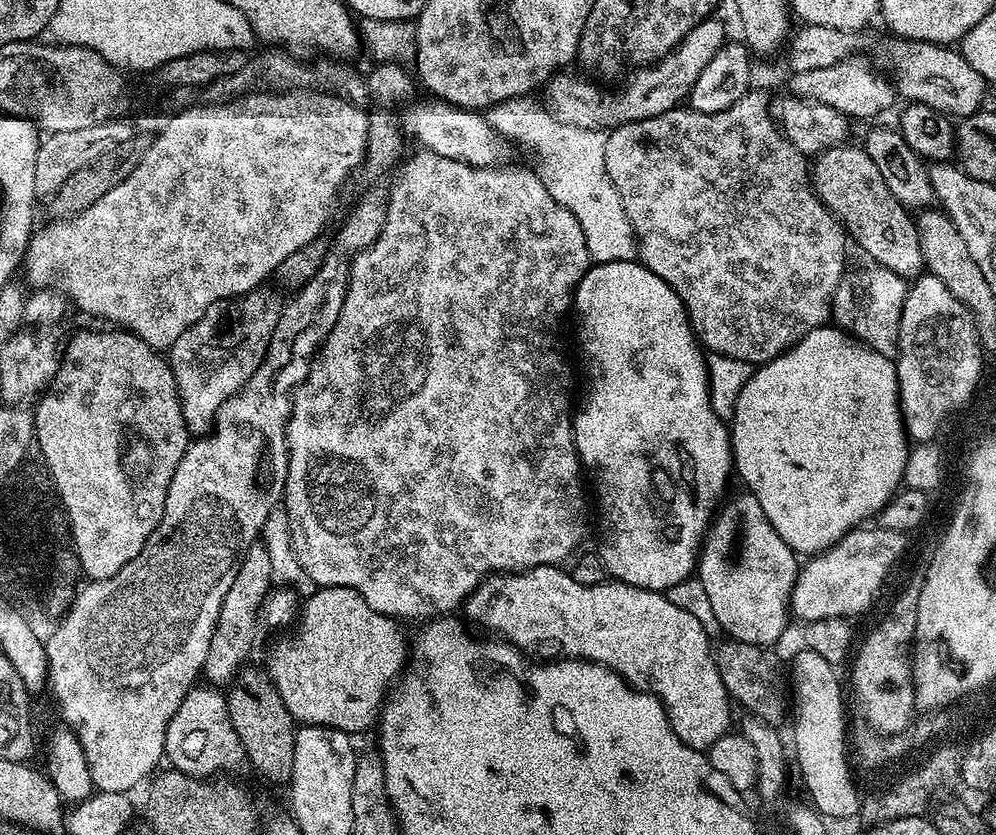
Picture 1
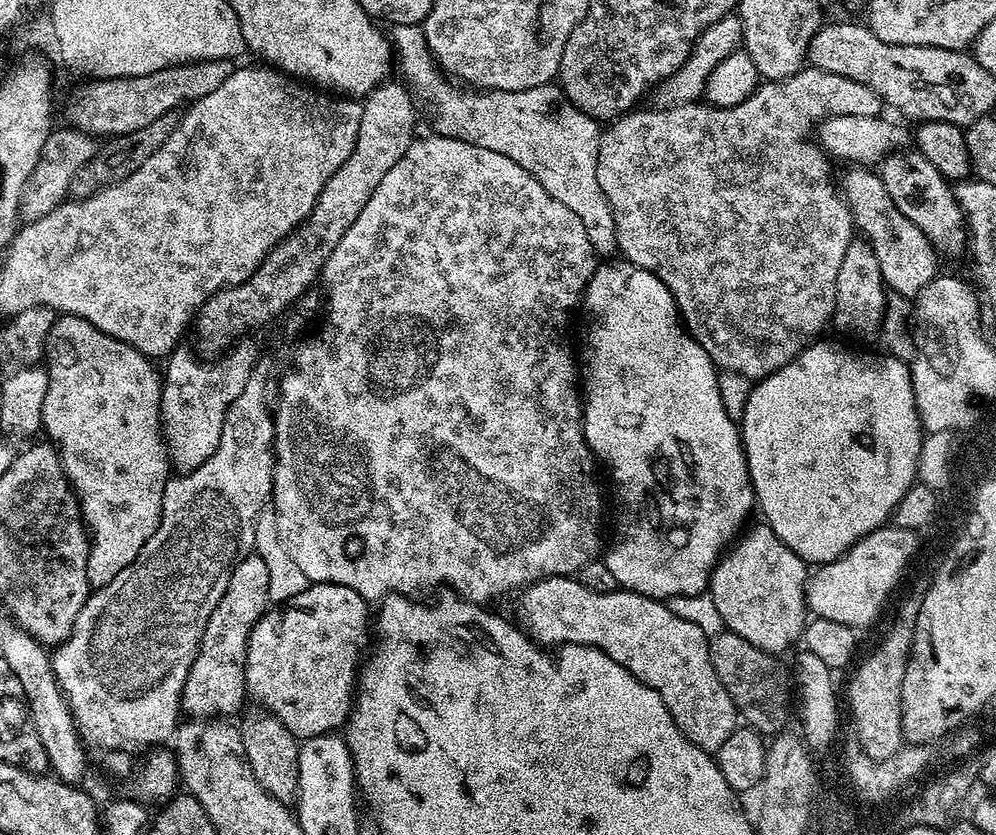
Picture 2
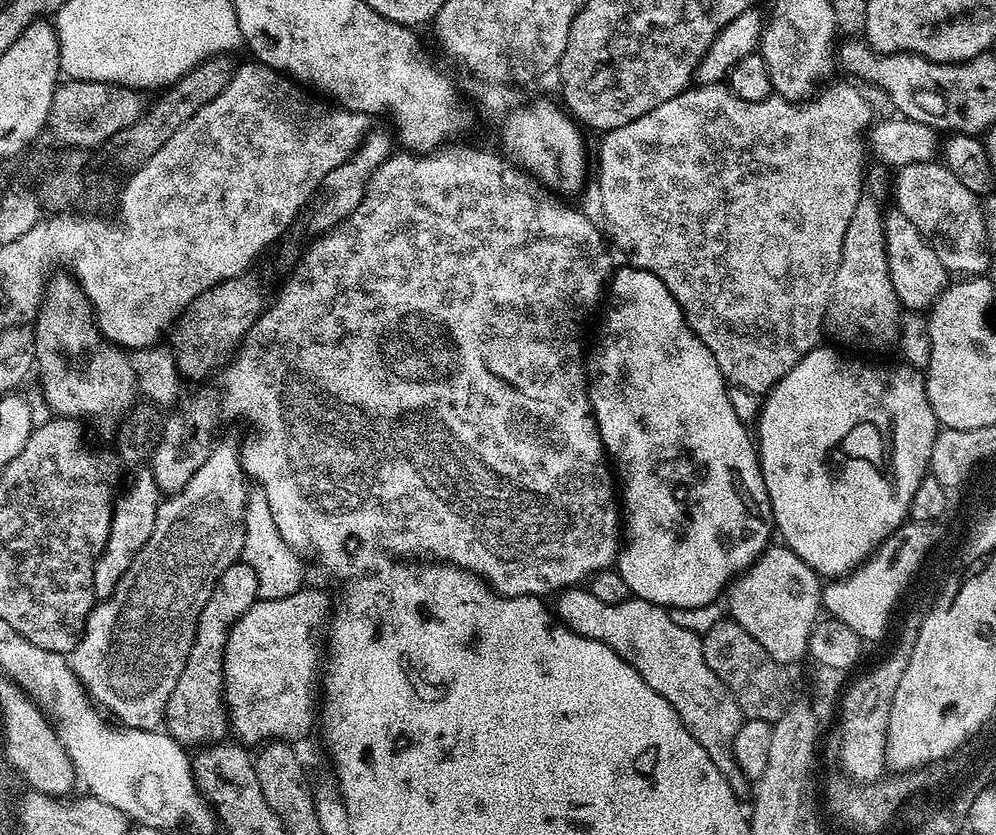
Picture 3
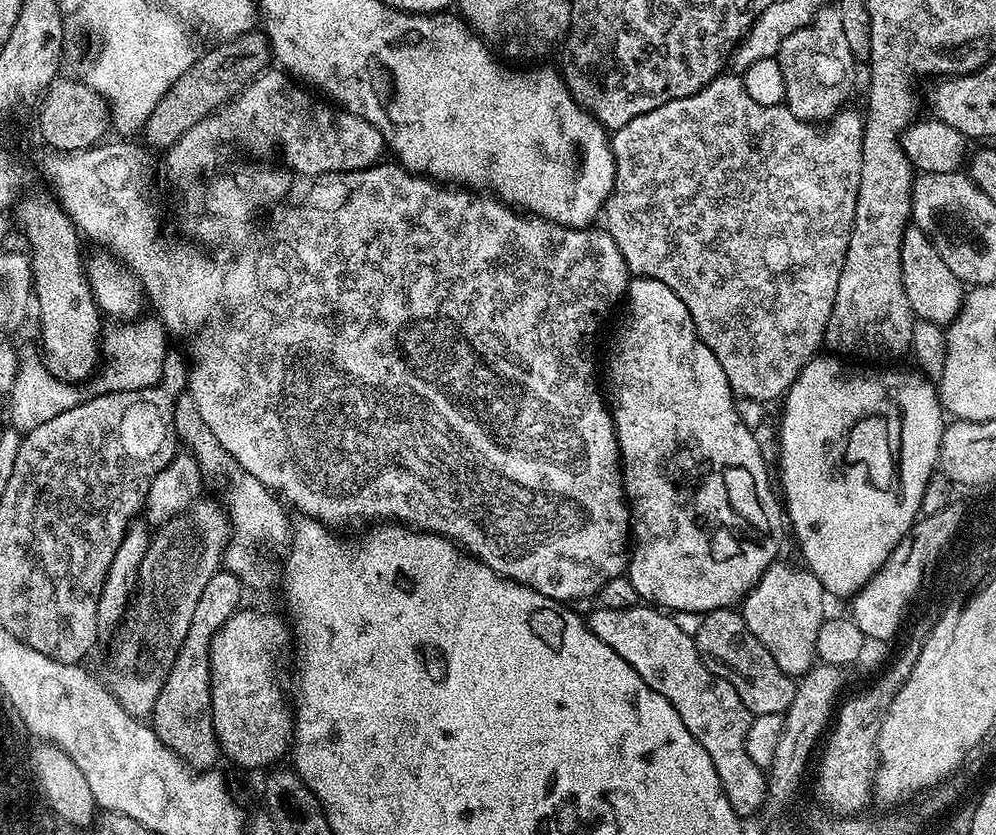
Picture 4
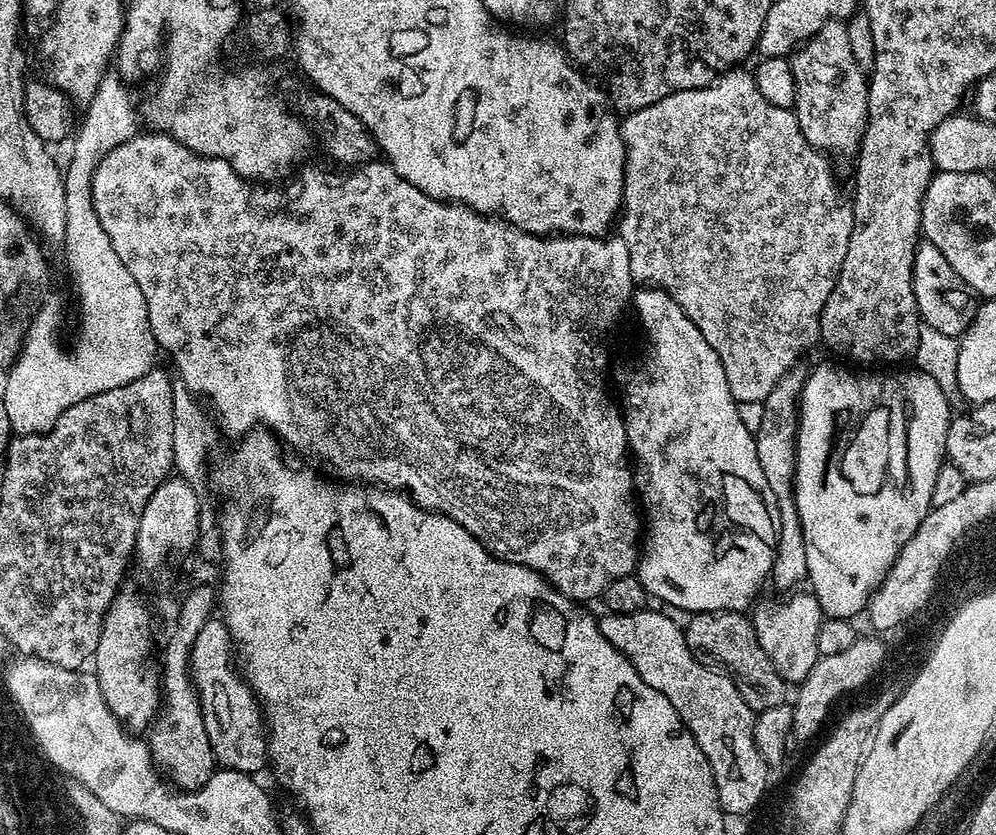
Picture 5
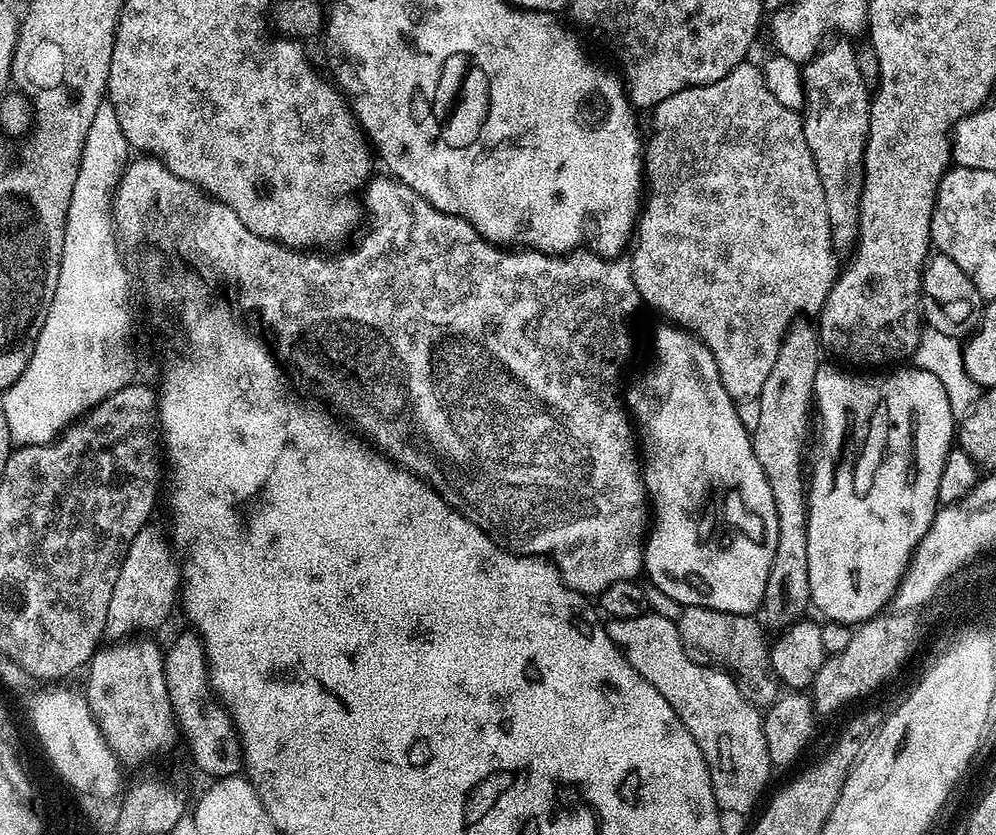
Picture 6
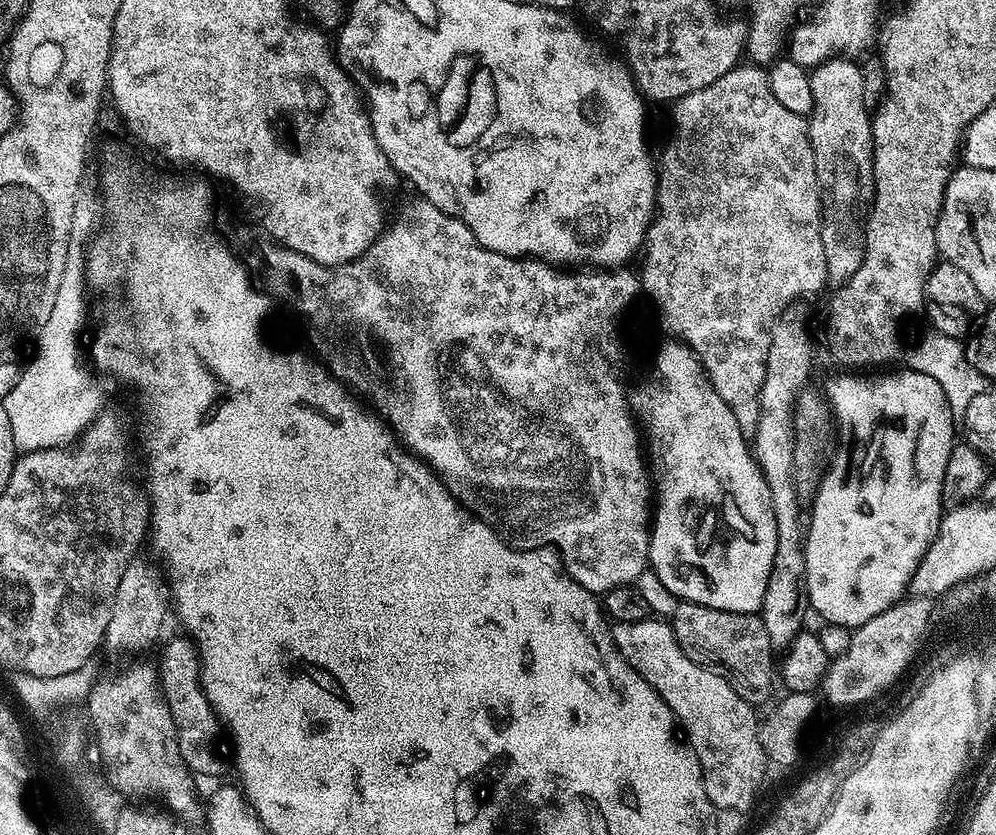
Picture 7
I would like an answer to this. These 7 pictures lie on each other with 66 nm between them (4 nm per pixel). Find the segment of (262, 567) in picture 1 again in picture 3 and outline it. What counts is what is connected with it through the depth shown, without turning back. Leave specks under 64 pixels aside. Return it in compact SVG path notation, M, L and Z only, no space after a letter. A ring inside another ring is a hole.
M237 562L229 566L220 575L210 598L202 606L190 652L182 666L182 672L178 674L178 682L174 682L174 690L170 690L164 711L163 727L168 735L173 736L175 740L183 741L185 739L184 732L200 732L205 745L225 739L224 731L227 733L230 728L224 702L224 647L226 646L226 638L230 634L234 622L238 622L238 618L242 618L242 614L246 614L246 610L250 610L250 606L258 599L258 594L258 574L250 565Z

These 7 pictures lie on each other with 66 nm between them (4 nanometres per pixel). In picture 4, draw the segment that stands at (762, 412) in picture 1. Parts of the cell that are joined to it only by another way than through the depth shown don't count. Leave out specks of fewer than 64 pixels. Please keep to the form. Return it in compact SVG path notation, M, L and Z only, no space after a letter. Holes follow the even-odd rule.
M832 354L817 355L798 374L788 391L782 397L784 413L780 416L780 484L784 487L782 504L788 507L788 520L792 523L792 532L800 543L800 552L804 555L803 563L808 571L813 572L829 597L845 596L851 598L870 580L877 570L884 565L886 558L902 542L920 516L922 494L937 471L942 446L942 434L946 423L944 406L940 402L937 385L919 371L913 372L876 372L873 376L852 376L843 359Z

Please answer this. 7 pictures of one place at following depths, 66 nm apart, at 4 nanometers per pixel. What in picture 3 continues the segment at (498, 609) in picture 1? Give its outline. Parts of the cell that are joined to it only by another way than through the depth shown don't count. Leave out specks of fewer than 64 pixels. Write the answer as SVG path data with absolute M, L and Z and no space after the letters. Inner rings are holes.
M584 586L566 588L555 600L554 612L559 623L572 632L610 646L610 650L614 650L627 664L634 666L646 686L662 694L662 698L666 698L666 702L674 706L678 718L682 718L694 742L698 742L698 746L702 746L702 750L710 754L710 762L718 766L728 785L738 794L744 794L747 788L749 791L750 781L742 774L738 762L734 762L732 753L734 734L738 734L746 717L718 674L714 674L714 670L706 666L701 637L676 625L669 609L645 600L629 598L618 605L610 605L600 602Z

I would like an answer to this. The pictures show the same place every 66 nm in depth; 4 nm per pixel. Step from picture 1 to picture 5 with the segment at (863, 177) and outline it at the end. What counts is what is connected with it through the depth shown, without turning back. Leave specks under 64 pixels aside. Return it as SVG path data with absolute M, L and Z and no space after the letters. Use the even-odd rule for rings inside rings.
M927 242L916 245L912 281L921 321L942 334L950 334L957 338L963 336L972 325L972 319L976 317L978 300L968 284L962 282L962 278L958 278L954 266L946 262L946 257L942 255L942 250L938 250L938 246Z

